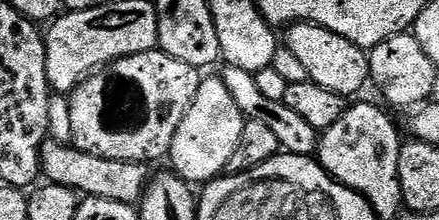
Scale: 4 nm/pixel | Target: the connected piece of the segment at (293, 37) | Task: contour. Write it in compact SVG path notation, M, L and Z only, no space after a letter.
M292 22L286 27L285 33L287 33L286 50L293 52L293 56L297 56L297 61L305 68L308 79L321 84L321 88L329 88L329 92L352 96L351 94L357 93L363 85L368 85L371 76L371 60L364 47L353 44L345 40L345 36L337 36L337 32L329 32L329 28L321 28L312 22Z

